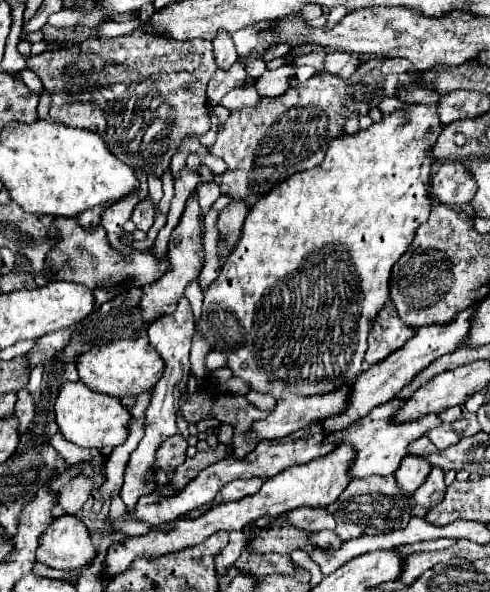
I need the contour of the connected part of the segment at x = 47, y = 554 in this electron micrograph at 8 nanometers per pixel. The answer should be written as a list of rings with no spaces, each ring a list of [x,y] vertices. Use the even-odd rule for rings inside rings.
[[[60,516],[44,532],[44,542],[36,552],[38,562],[56,570],[80,570],[96,558],[90,532],[76,516]]]

